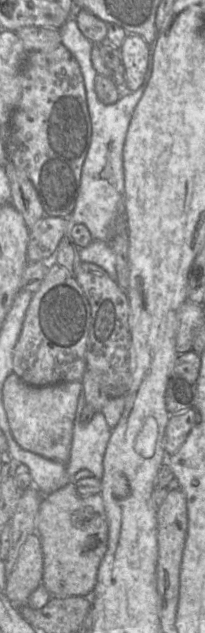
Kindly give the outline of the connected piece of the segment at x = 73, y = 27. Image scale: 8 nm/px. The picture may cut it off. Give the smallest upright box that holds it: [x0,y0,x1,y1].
[59,17,148,242]

